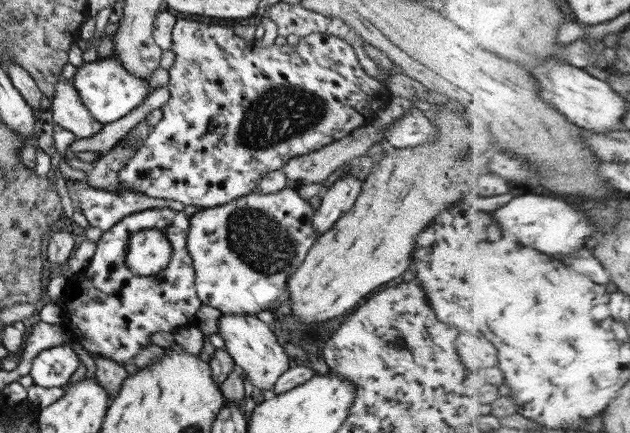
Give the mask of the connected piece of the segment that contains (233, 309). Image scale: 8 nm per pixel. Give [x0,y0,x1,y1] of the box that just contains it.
[187,187,318,315]

